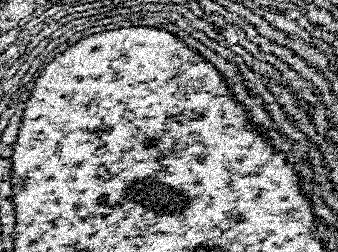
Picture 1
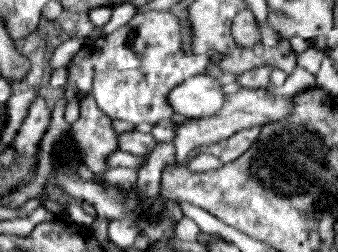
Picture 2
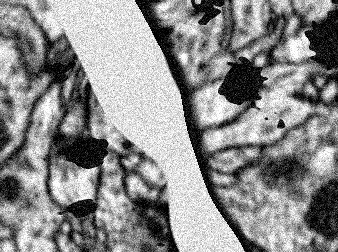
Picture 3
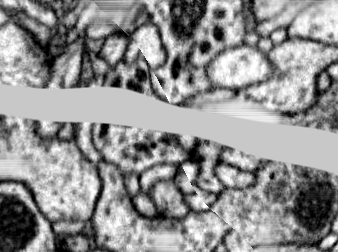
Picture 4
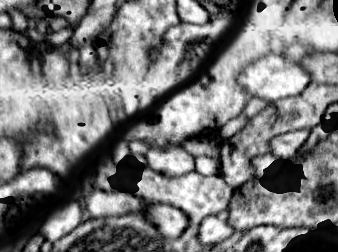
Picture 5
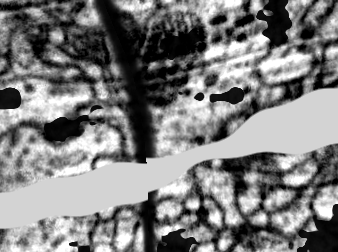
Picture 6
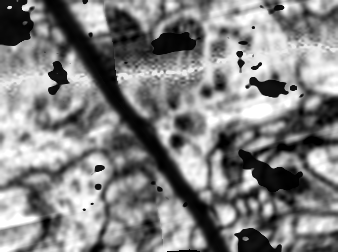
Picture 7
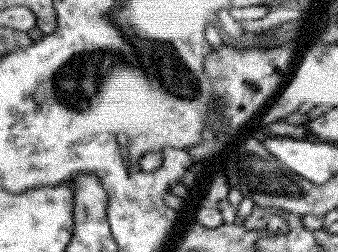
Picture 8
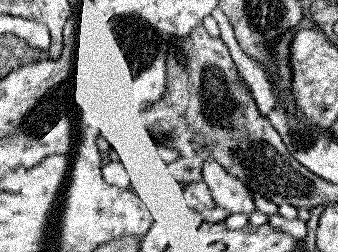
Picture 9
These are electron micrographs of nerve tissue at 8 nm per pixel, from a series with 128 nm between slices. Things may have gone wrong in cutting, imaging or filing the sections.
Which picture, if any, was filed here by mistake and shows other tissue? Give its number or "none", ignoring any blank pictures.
1

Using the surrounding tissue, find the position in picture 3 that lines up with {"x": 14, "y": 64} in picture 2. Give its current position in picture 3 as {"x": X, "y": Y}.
{"x": 38, "y": 76}

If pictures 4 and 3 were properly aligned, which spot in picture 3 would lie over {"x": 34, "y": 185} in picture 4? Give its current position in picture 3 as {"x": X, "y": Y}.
{"x": 45, "y": 166}

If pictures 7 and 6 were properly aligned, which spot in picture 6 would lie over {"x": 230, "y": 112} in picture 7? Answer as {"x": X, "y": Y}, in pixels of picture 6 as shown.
{"x": 218, "y": 108}

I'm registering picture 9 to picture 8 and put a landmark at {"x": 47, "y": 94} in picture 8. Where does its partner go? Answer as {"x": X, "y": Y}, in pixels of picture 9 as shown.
{"x": 46, "y": 111}

